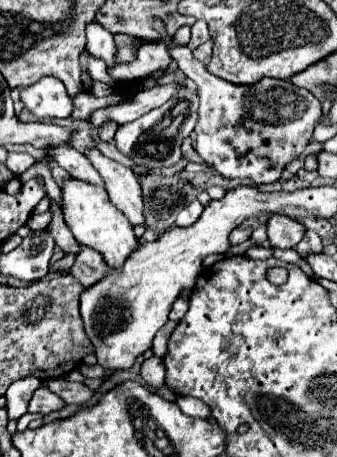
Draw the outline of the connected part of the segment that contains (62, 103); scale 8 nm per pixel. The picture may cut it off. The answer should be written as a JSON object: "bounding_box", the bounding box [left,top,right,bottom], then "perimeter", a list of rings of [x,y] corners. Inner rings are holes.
{"bounding_box":[20,75,72,119],"perimeter":[[[50,75],[20,91],[20,99],[38,119],[64,119],[72,113],[72,99],[60,79]]]}

